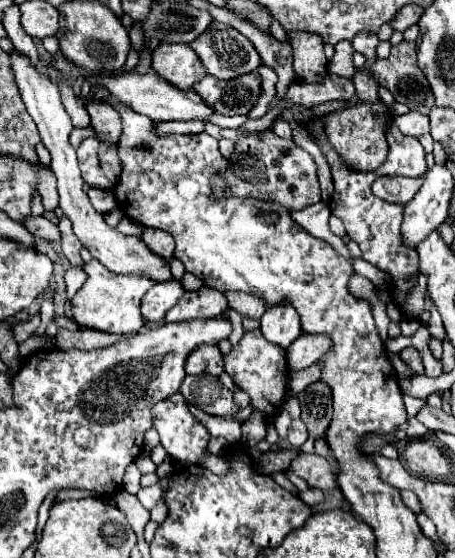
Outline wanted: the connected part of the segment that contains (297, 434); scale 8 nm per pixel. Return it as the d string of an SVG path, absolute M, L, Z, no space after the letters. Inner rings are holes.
M293 420L289 432L287 432L287 442L293 446L293 448L299 448L305 440L309 438L309 432L305 428L305 424L301 420Z

